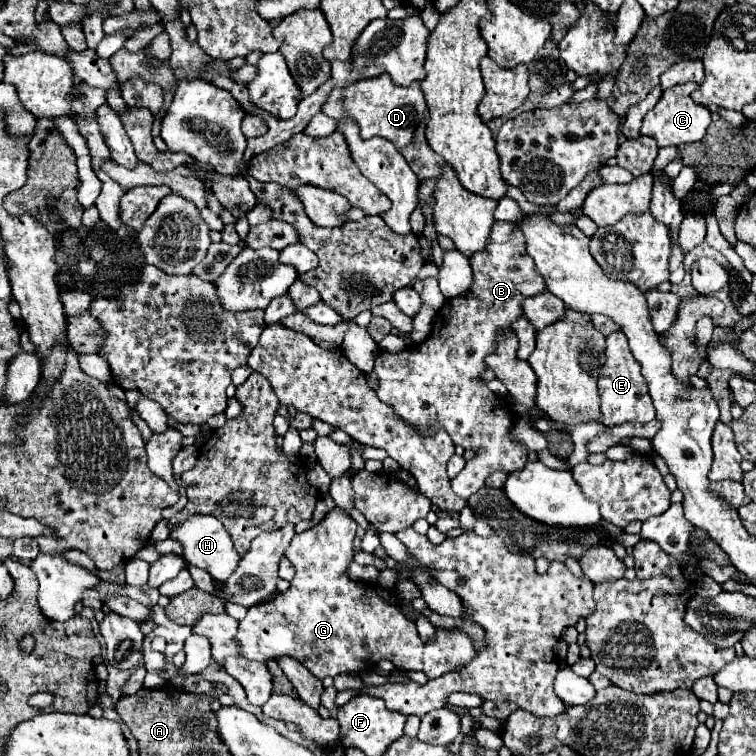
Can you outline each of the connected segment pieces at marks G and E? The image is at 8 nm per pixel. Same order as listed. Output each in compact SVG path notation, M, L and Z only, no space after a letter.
M332 508L320 524L296 534L286 554L296 568L296 576L286 592L276 594L270 602L248 608L236 634L242 656L260 662L292 656L320 680L352 672L356 664L366 666L380 660L390 660L402 670L420 670L428 678L438 678L474 660L478 650L466 632L434 628L434 638L422 640L416 622L398 604L380 598L382 586L356 582L348 576L348 566L354 558L356 526L350 514Z
M622 330L606 336L606 364L598 378L598 390L602 396L602 424L614 426L622 422L650 422L656 416L648 394L648 382L640 372L640 362L628 350L628 340Z

